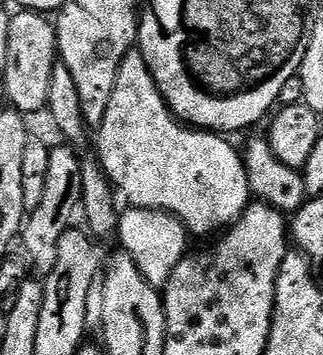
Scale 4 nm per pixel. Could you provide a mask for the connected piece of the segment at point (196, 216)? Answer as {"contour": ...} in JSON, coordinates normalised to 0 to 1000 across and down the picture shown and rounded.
{"contour":[[[399,144],[378,166],[378,177],[365,189],[353,256],[341,268],[341,296],[328,301],[322,330],[313,335],[303,355],[303,372],[310,372],[310,445],[303,445],[303,462],[310,473],[319,476],[322,490],[331,493],[337,510],[344,510],[350,524],[365,535],[368,552],[381,558],[381,563],[384,555],[396,563],[393,575],[399,580],[424,589],[498,589],[508,600],[526,600],[533,608],[563,623],[585,659],[607,665],[610,656],[613,665],[632,668],[641,656],[659,654],[656,659],[666,659],[672,651],[690,648],[697,639],[715,634],[718,625],[731,623],[755,603],[755,592],[765,589],[774,575],[768,485],[755,468],[755,445],[746,423],[740,417],[728,420],[728,414],[706,400],[715,394],[709,394],[703,383],[604,358],[585,358],[567,349],[554,330],[542,330],[526,313],[520,293],[508,287],[508,273],[489,256],[489,245],[452,189],[446,161],[430,144]]]}

